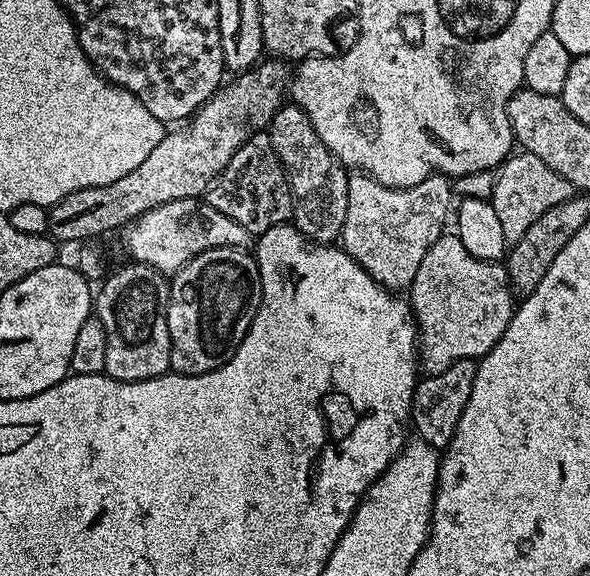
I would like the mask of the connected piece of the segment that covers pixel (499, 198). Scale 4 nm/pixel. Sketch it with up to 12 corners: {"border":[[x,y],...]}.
{"border":[[524,151],[505,158],[492,203],[512,243],[574,196],[573,184]]}

